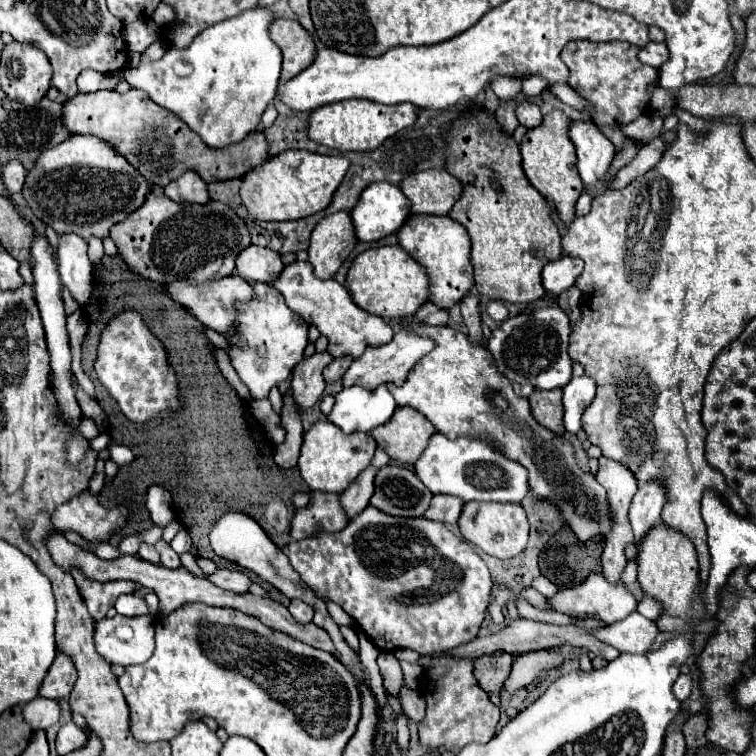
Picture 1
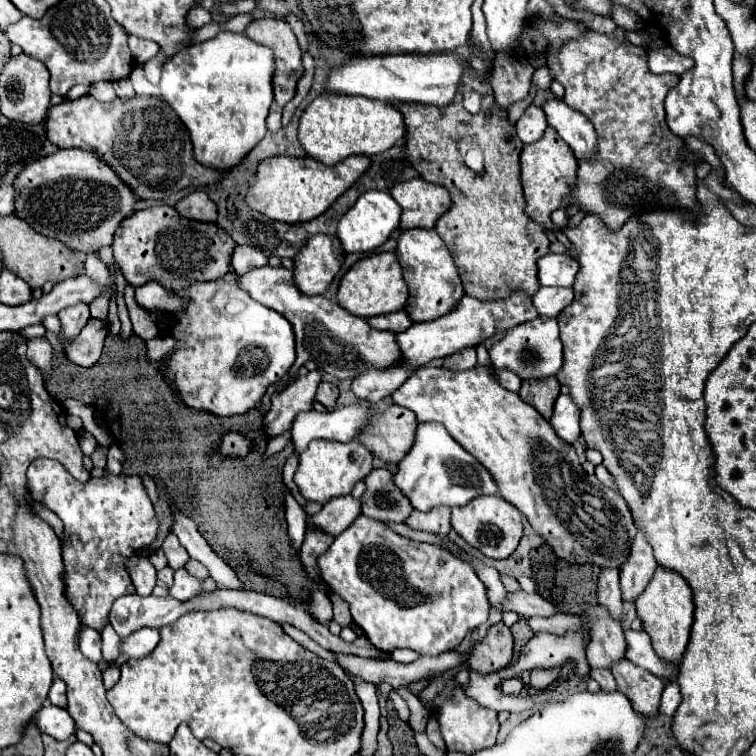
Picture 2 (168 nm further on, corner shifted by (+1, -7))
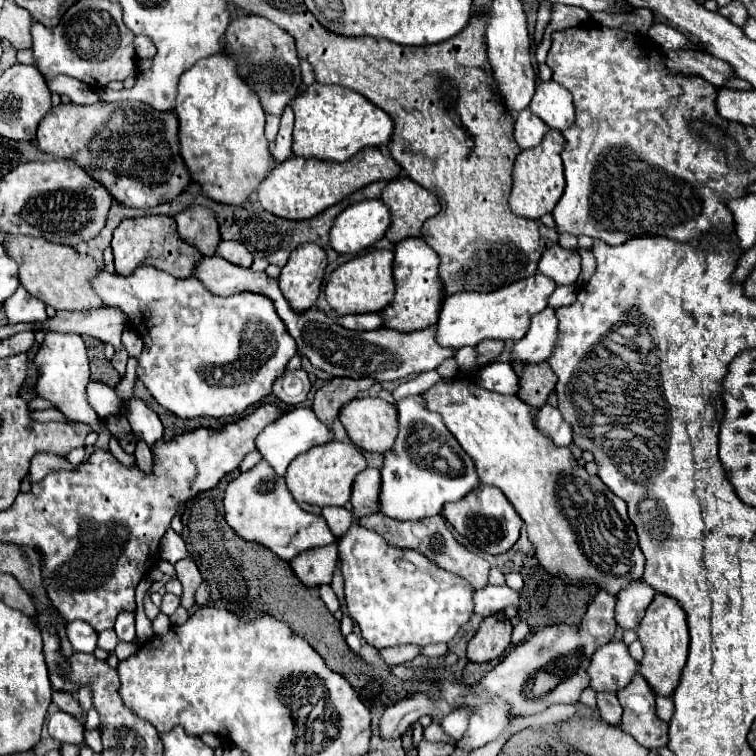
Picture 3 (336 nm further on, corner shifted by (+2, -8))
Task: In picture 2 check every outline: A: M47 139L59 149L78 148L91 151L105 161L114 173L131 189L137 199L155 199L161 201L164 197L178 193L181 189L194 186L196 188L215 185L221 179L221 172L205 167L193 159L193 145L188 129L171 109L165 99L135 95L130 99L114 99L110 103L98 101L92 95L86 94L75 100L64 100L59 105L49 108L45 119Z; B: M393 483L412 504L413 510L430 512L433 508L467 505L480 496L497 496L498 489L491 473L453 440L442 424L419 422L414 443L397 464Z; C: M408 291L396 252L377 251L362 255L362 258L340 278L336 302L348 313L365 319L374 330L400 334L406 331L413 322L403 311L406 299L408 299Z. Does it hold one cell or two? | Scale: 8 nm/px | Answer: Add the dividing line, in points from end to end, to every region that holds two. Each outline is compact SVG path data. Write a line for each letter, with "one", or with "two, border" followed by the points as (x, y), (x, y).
A: one
B: one
C: two, border (402, 310), (377, 314), (365, 319)

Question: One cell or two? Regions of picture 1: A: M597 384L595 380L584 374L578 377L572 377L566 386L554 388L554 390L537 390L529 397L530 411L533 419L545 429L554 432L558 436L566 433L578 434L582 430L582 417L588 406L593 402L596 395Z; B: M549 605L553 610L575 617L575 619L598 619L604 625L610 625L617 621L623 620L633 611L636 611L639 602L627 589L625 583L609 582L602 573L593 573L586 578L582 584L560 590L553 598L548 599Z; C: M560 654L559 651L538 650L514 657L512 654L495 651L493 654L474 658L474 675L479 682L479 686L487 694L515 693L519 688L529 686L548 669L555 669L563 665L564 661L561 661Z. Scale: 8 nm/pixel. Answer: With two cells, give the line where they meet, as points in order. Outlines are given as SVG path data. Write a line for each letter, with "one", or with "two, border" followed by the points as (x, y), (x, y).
A: two, border (562, 388), (562, 419), (566, 432)
B: one
C: two, border (514, 657), (510, 672), (504, 681), (503, 691)

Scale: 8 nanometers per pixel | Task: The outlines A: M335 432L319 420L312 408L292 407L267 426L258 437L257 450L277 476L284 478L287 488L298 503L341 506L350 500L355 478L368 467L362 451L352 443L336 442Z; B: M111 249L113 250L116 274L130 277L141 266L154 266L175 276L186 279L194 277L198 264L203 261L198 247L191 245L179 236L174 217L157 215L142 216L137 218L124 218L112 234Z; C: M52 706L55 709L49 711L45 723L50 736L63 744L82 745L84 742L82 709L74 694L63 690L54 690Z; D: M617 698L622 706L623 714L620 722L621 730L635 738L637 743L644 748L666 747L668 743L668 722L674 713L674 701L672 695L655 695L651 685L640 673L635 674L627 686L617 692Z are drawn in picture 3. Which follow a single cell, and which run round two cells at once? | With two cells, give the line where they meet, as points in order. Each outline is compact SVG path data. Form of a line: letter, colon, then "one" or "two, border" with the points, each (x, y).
A: two, border (333, 440), (315, 445), (300, 453), (286, 467), (284, 477)
B: one
C: two, border (55, 709), (61, 709), (80, 719)
D: two, border (656, 695), (655, 711), (667, 722)

